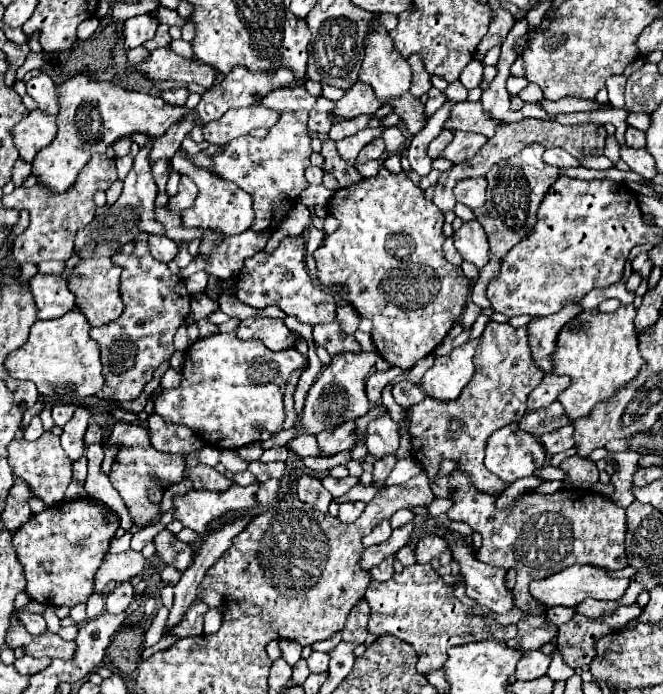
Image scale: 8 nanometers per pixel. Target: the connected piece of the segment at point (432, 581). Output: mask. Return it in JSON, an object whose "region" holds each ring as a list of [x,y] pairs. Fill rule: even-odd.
{"region":[[[409,565],[401,573],[395,573],[389,581],[371,581],[365,599],[371,607],[367,631],[381,635],[395,635],[415,647],[418,661],[416,668],[426,675],[429,671],[441,669],[447,661],[447,649],[453,645],[475,643],[475,641],[507,641],[517,635],[517,625],[499,625],[491,615],[475,613],[471,607],[463,605],[455,593],[453,585],[447,585],[431,565]]]}

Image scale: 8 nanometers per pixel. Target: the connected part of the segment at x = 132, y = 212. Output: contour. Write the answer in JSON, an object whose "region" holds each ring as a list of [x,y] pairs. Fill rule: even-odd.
{"region":[[[147,137],[147,145],[139,149],[139,153],[133,157],[133,169],[129,171],[129,175],[125,177],[125,187],[121,197],[117,199],[115,205],[111,205],[109,209],[105,209],[101,213],[99,219],[93,219],[85,229],[81,229],[77,233],[75,239],[75,249],[79,251],[79,257],[111,257],[117,253],[117,249],[129,241],[133,241],[133,237],[141,231],[153,233],[153,235],[165,235],[163,225],[159,221],[155,221],[153,209],[155,209],[155,197],[157,197],[157,185],[151,173],[151,161],[149,161],[149,149],[153,147],[153,137]],[[135,217],[135,223],[133,223]]]}

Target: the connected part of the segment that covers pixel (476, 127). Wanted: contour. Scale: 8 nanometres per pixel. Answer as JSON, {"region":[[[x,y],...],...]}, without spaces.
{"region":[[[479,101],[455,103],[449,111],[447,121],[445,121],[445,129],[473,131],[473,133],[479,133],[479,135],[485,135],[485,137],[493,137],[493,133],[499,125],[501,125],[499,121],[495,121],[487,113],[483,113]]]}

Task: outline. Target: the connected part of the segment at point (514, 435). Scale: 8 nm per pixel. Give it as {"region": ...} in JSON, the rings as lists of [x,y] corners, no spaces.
{"region":[[[517,423],[497,429],[487,439],[485,467],[505,483],[533,475],[545,461],[547,453],[541,441],[529,433],[521,433]]]}

